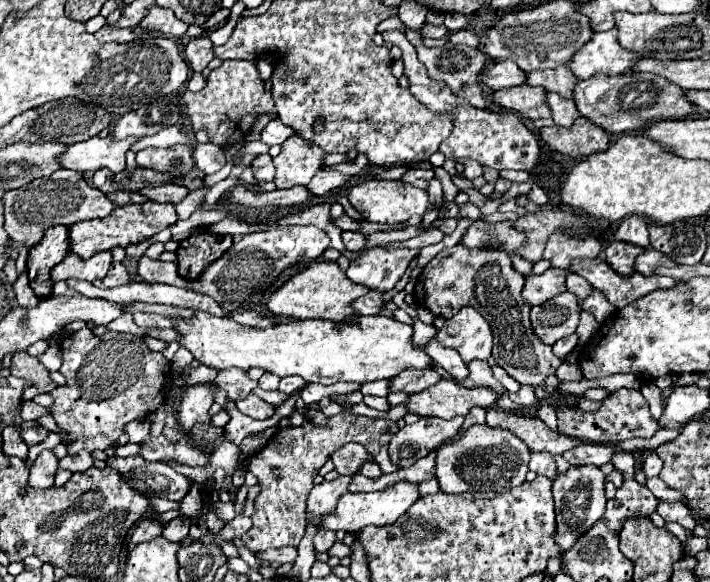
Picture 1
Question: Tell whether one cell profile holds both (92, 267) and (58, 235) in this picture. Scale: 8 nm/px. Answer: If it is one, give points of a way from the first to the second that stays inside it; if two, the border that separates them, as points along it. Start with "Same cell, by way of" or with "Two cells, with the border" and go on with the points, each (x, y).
Two cells, with the border (54, 282), (51, 278), (53, 268), (70, 251)

